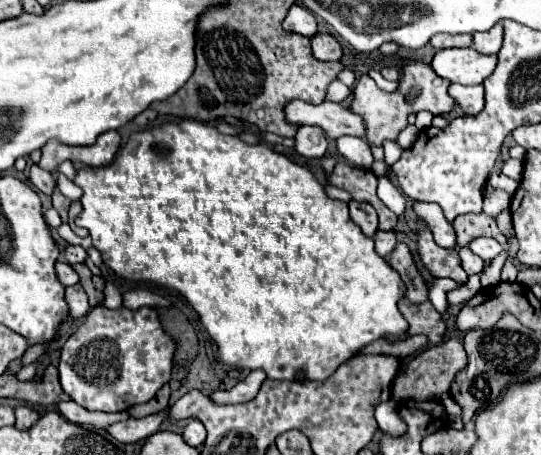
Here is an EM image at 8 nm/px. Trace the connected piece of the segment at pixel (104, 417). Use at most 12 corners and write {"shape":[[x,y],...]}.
{"shape":[[74,401],[58,403],[60,413],[78,425],[108,427],[128,413],[86,411]]}

